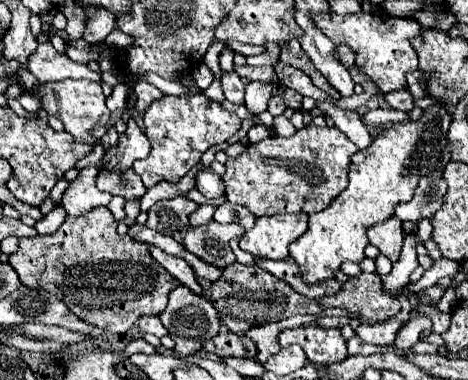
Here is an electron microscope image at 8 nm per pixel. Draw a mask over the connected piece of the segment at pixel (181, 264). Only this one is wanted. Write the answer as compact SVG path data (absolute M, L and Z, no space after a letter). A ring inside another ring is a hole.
M150 247L150 253L152 253L152 257L170 273L170 275L174 275L174 279L178 279L182 285L186 285L190 291L194 291L196 295L202 295L202 297L206 297L206 299L210 299L210 295L200 287L200 283L196 281L196 275L194 275L194 271L192 271L192 267L184 261L184 259L180 259L180 257L174 257L174 255L168 255L168 253L164 253L162 249L158 249L158 247Z

